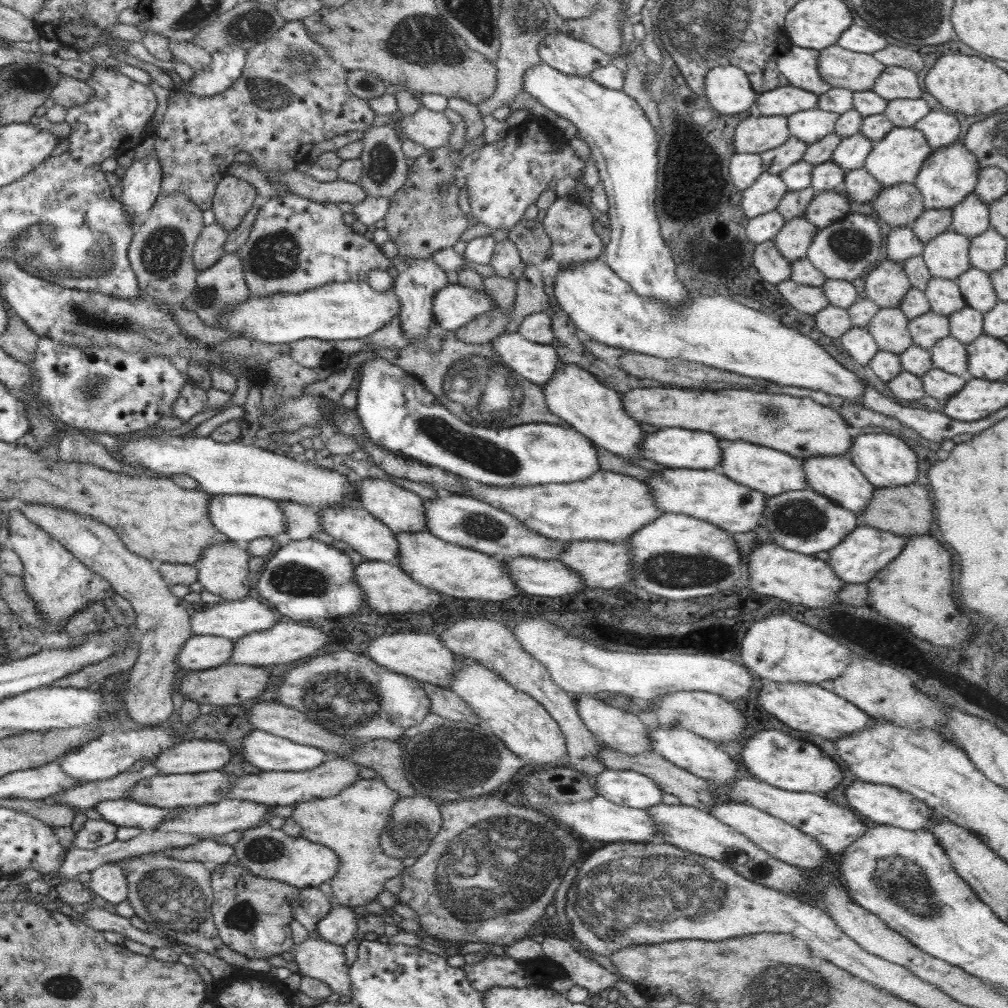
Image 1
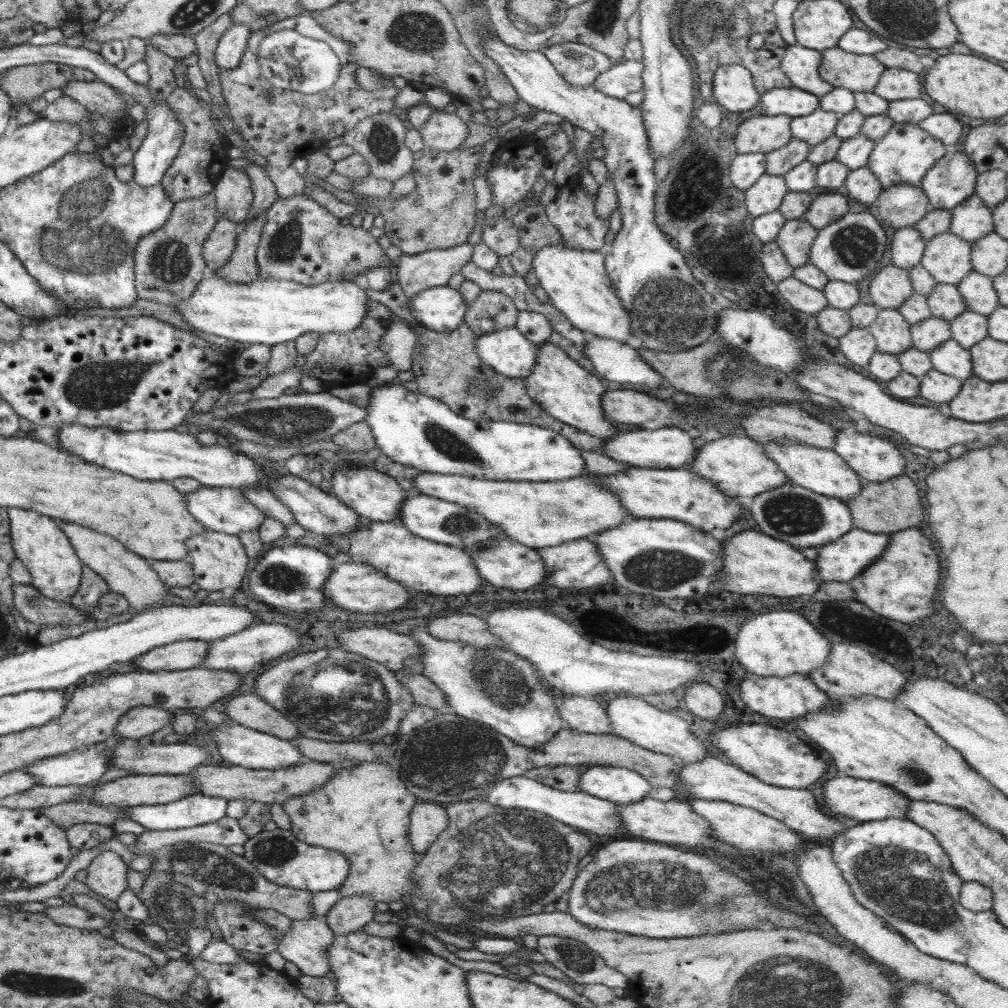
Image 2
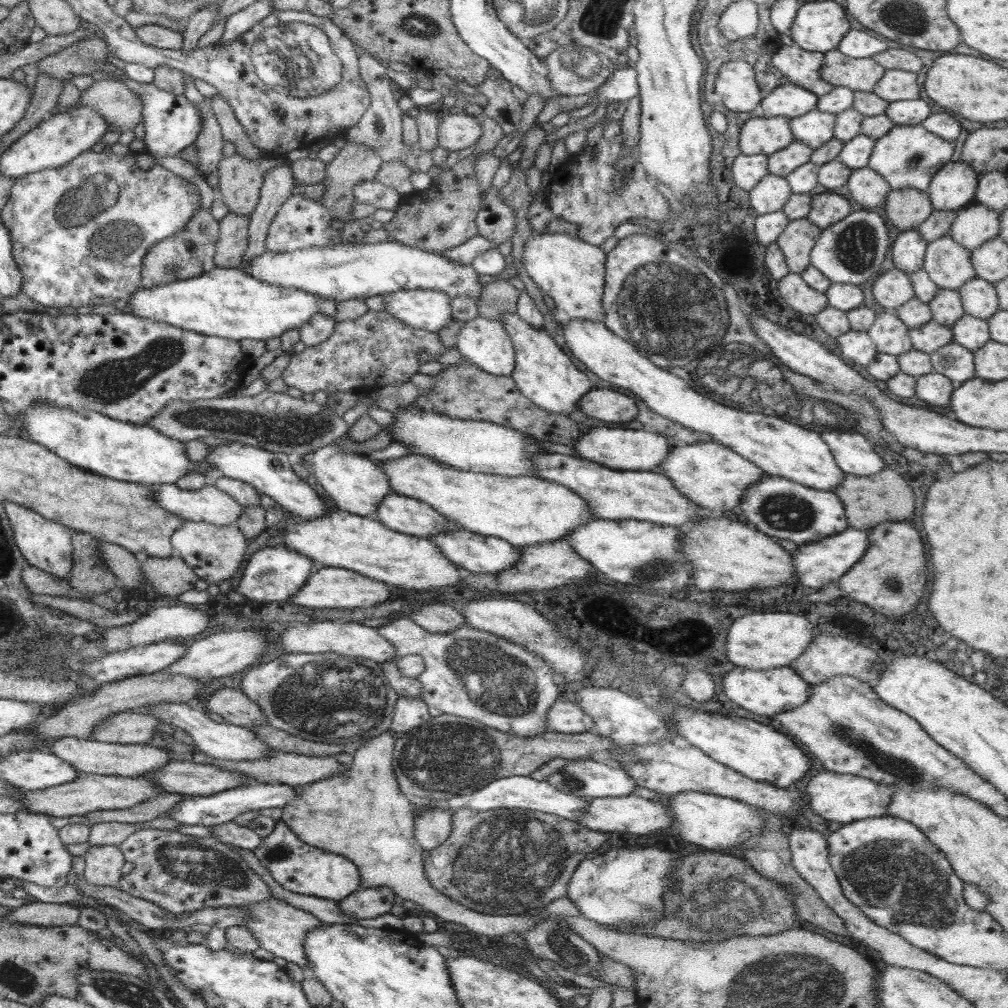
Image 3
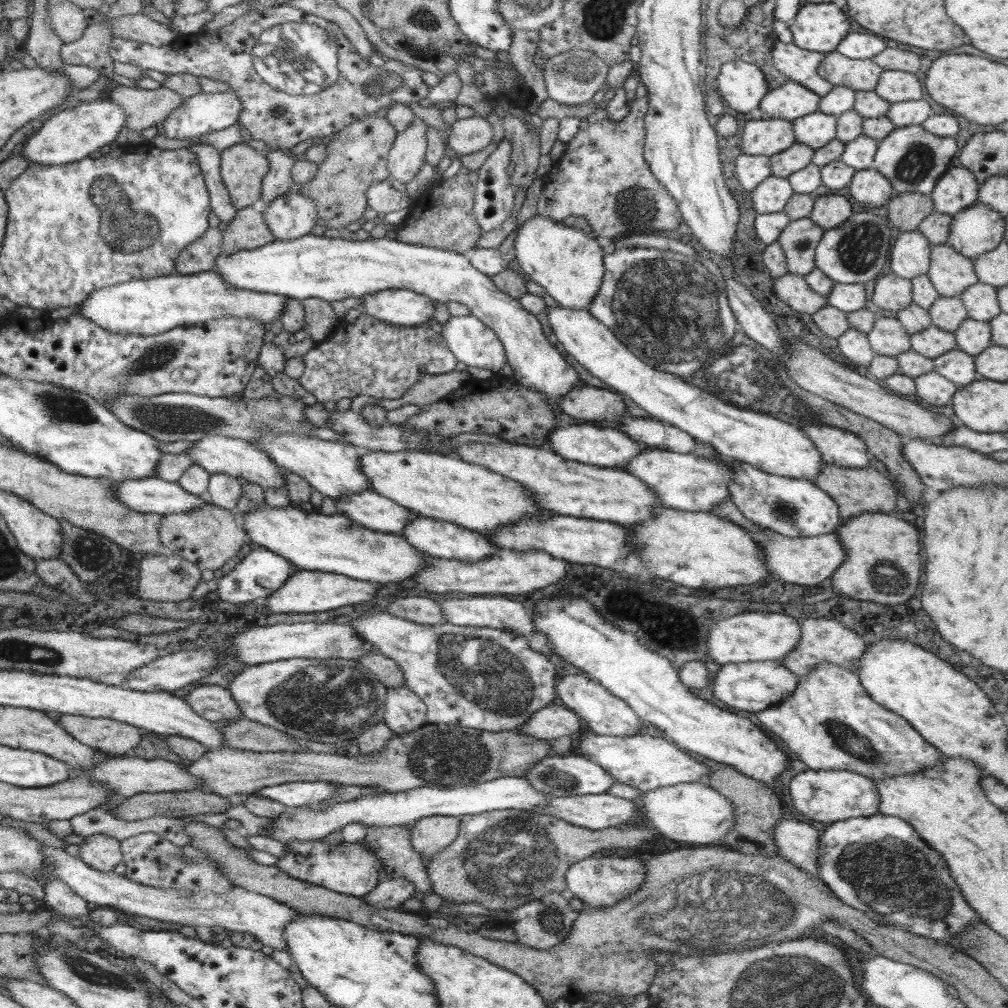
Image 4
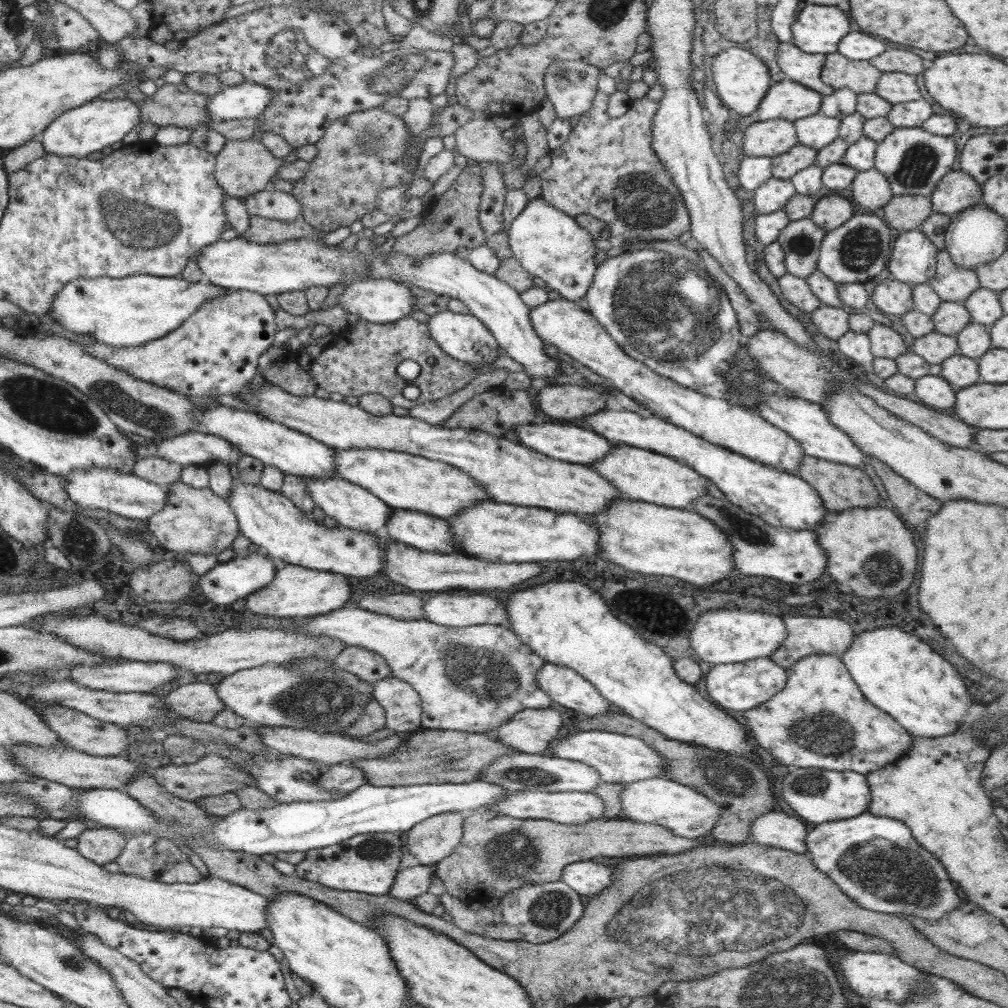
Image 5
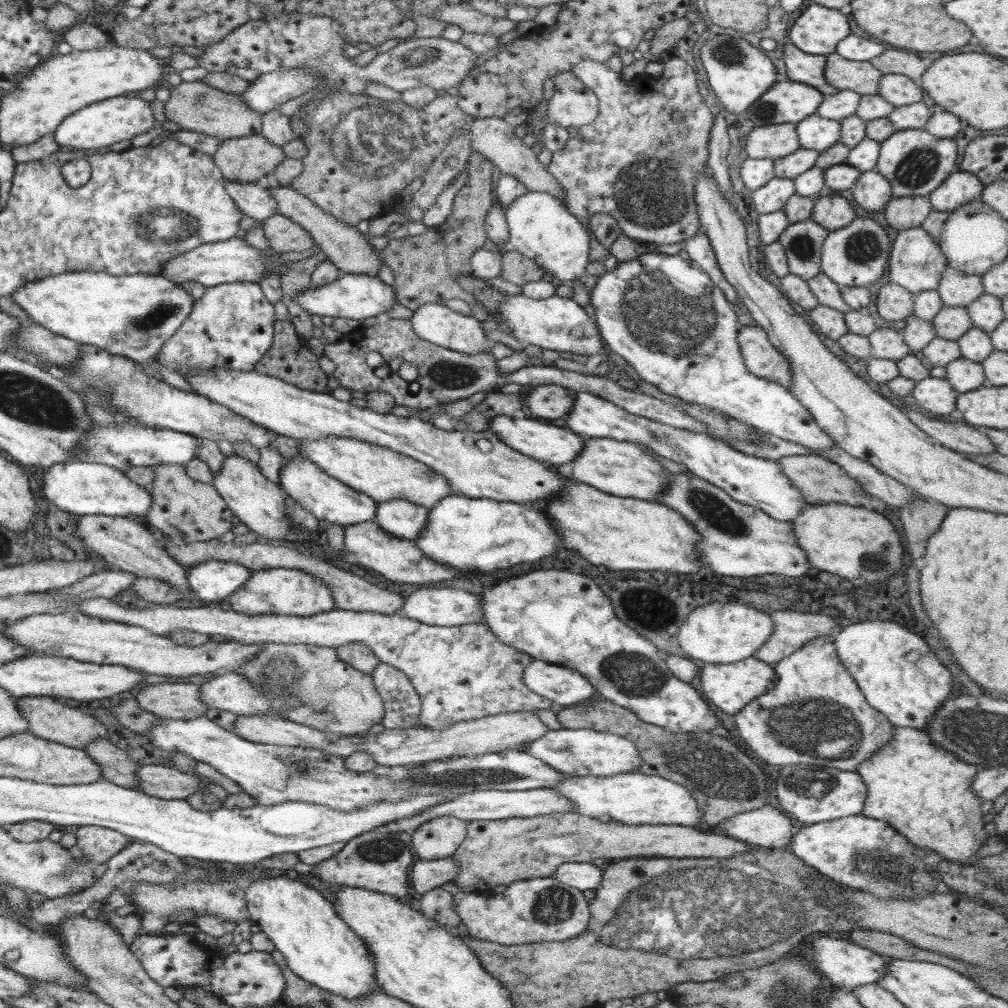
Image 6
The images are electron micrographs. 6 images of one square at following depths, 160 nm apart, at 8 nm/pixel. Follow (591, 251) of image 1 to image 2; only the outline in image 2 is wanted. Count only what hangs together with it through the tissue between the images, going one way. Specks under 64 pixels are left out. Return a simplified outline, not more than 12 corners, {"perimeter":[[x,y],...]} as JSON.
{"perimeter":[[574,178],[545,214],[565,247],[599,252],[608,220]]}

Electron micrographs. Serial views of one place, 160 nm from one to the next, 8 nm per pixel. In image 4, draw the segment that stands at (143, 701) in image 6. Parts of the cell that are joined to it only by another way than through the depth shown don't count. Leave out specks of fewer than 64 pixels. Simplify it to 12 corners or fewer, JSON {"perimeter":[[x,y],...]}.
{"perimeter":[[222,686],[192,687],[184,697],[211,724],[242,718]]}

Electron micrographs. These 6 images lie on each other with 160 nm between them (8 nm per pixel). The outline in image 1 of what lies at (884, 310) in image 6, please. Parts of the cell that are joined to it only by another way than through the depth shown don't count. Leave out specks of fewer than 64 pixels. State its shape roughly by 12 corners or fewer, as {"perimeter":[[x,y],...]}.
{"perimeter":[[886,259],[865,274],[866,296],[899,308],[911,287],[901,263]]}

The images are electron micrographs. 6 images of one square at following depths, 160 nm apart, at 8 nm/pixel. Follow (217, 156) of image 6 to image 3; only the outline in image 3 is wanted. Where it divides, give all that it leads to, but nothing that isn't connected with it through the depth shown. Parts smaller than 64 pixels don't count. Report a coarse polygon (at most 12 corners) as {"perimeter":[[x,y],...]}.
{"perimeter":[[283,158],[220,159],[219,191],[230,213],[250,216],[264,174]]}

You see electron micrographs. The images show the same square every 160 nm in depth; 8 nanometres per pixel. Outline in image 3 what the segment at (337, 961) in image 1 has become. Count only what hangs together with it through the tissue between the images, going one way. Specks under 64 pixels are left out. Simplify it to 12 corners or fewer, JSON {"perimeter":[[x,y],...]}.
{"perimeter":[[278,898],[236,906],[273,956],[304,968],[321,922]]}

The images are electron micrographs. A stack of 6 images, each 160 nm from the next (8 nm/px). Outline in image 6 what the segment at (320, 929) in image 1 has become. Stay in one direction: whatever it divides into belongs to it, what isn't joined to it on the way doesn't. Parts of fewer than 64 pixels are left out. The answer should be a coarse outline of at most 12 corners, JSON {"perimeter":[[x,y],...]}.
{"perimeter":[[453,857],[416,859],[409,871],[412,897],[453,882]]}

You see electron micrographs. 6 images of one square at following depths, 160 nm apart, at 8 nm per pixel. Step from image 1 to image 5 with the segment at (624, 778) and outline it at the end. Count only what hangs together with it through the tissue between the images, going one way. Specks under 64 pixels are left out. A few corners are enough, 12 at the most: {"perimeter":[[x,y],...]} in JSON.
{"perimeter":[[505,754],[478,781],[506,790],[593,793],[584,763],[550,754]]}

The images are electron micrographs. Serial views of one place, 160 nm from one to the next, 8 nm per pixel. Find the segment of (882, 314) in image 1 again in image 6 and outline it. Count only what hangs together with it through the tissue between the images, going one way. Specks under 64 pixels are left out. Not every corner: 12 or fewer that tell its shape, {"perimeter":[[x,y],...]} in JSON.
{"perimeter":[[877,328],[871,357],[897,361],[911,352],[902,333]]}

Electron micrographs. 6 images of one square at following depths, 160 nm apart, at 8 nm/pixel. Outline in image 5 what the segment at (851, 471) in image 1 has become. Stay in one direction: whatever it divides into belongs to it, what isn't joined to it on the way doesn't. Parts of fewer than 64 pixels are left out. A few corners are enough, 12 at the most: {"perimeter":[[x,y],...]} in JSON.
{"perimeter":[[566,299],[530,324],[647,414],[800,477],[801,446],[752,409],[629,357]]}

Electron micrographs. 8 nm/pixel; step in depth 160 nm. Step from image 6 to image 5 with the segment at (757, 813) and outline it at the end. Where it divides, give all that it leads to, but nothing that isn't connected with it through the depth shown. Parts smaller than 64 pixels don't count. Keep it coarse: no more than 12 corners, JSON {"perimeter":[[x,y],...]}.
{"perimeter":[[772,810],[753,820],[761,845],[807,854],[803,820]]}

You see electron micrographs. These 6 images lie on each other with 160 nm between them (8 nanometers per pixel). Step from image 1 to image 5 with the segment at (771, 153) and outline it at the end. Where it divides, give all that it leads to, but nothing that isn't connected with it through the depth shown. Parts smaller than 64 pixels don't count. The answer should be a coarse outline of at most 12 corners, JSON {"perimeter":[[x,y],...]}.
{"perimeter":[[796,143],[770,158],[772,175],[791,180],[814,165],[816,150]]}

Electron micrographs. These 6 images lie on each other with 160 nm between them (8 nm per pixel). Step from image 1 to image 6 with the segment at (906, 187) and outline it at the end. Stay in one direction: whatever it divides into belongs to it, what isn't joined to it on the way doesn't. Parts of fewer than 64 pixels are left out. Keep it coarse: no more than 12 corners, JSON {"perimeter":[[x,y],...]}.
{"perimeter":[[893,197],[884,209],[897,231],[920,227],[927,197]]}

